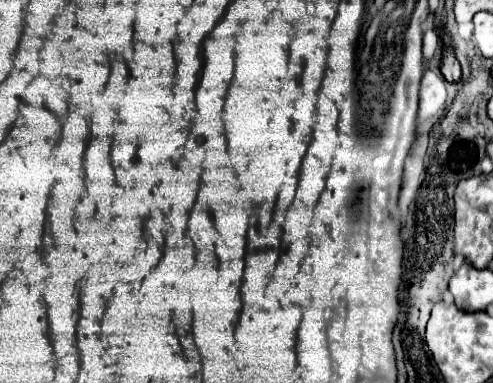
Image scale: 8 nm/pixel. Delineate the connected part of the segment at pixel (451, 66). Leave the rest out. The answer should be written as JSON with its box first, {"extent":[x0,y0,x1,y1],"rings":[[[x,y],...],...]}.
{"extent":[440,33,462,83],"rings":[[[444,33],[442,43],[444,43],[444,55],[442,55],[440,71],[442,71],[446,81],[460,83],[462,81],[462,69],[460,69],[460,63],[456,59],[456,55],[454,55],[454,49],[452,49],[452,37],[448,33]]]}

